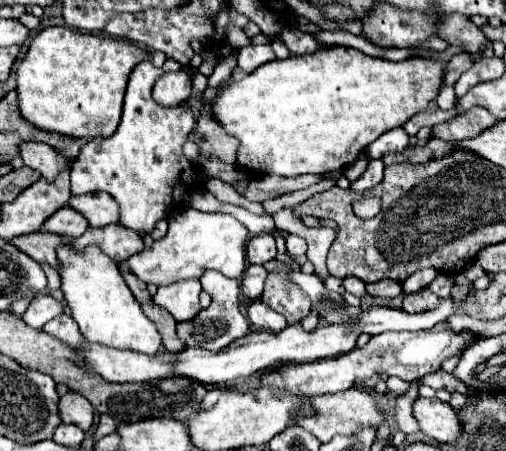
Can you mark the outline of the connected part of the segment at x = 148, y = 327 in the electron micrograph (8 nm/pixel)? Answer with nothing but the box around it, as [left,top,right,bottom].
[58,239,162,355]

